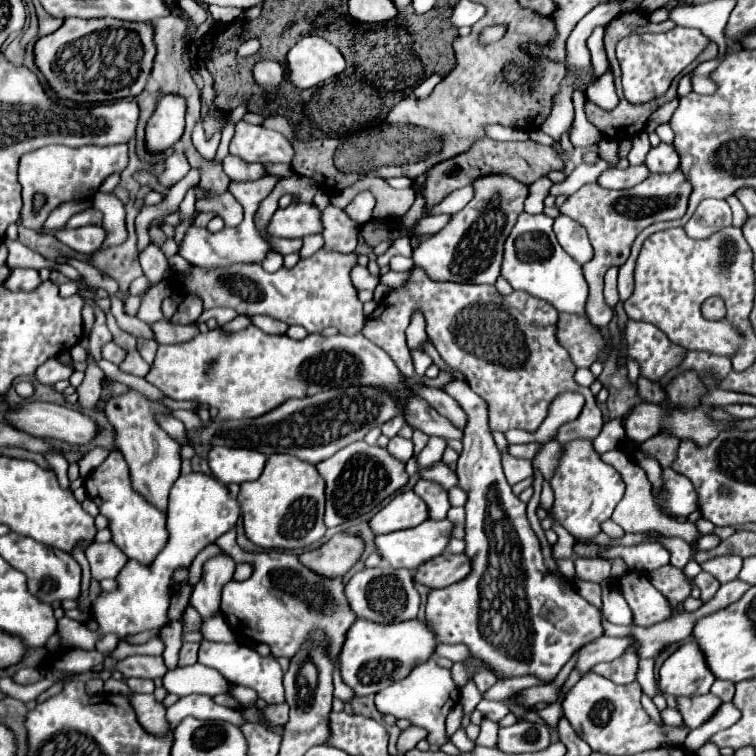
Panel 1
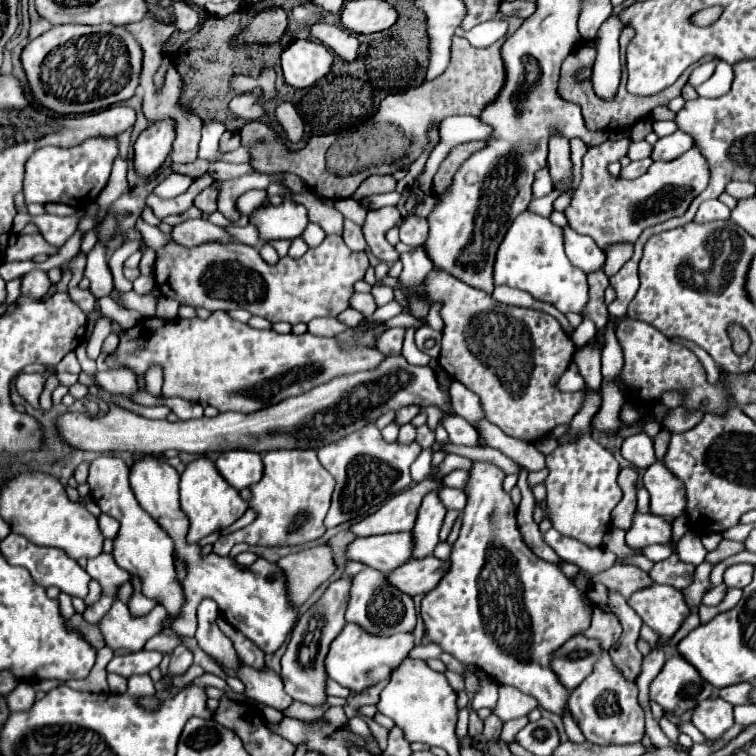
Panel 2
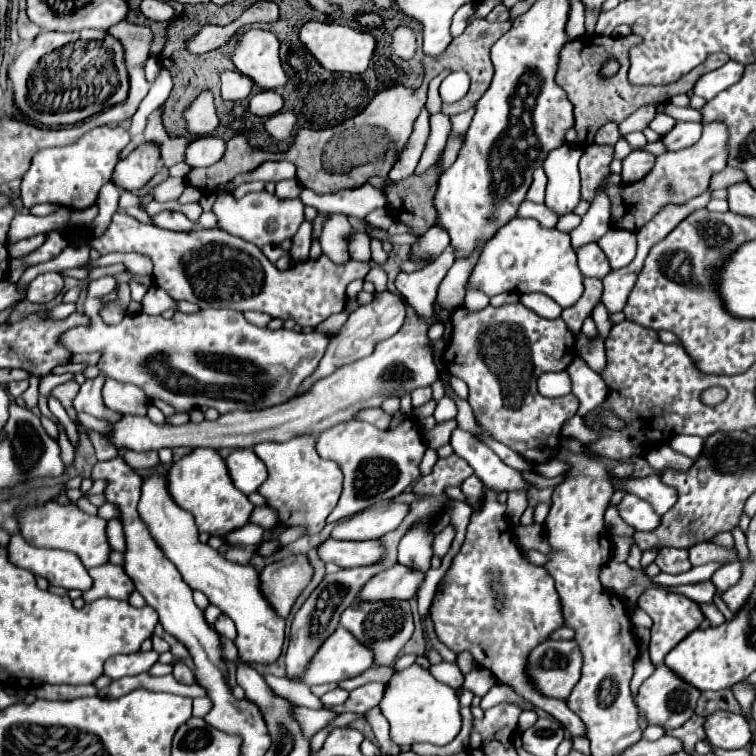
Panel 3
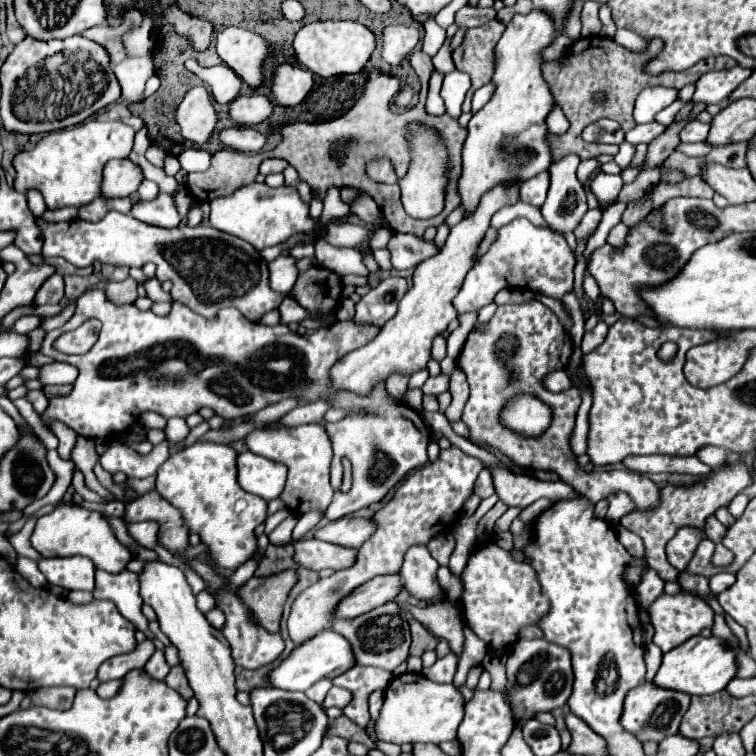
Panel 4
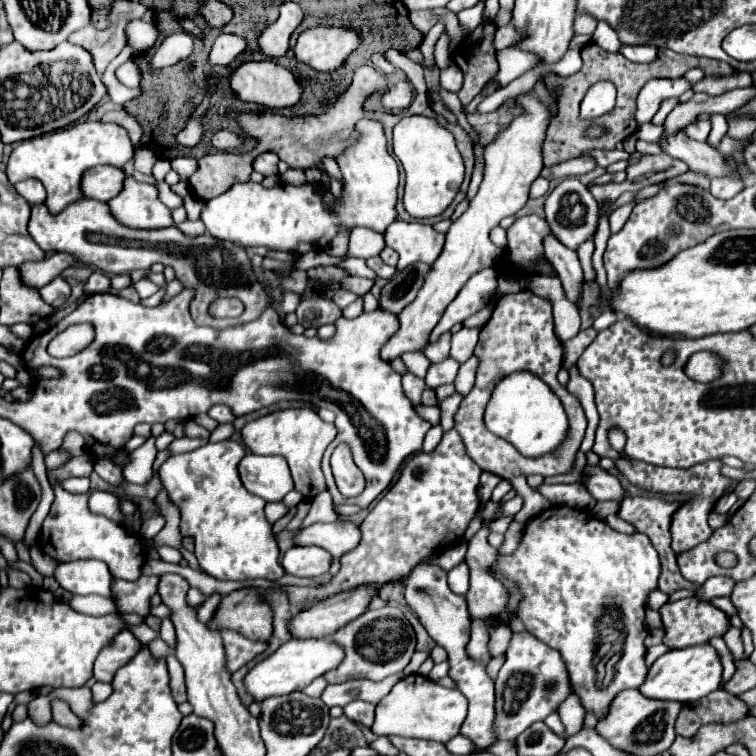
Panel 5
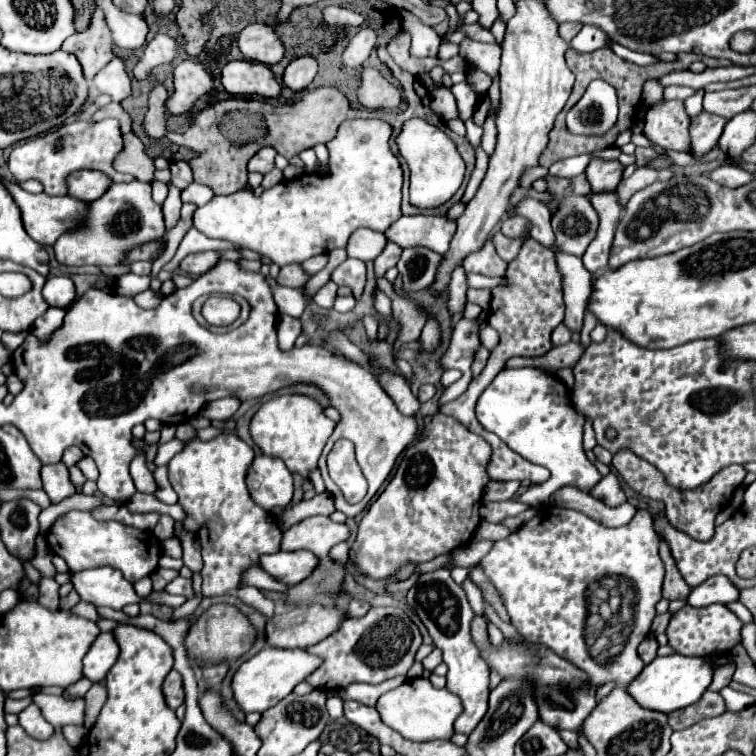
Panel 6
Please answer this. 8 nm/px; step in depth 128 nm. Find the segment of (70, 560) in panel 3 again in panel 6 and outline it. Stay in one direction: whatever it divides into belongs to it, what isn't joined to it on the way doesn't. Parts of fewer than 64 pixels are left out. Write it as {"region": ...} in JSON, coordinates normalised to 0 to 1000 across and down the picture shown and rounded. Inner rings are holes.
{"region":[[[124,751],[95,759],[95,775],[111,796],[161,807],[167,799],[185,796],[177,775],[151,751]],[[201,782],[200,787],[194,790],[200,796],[213,800],[224,800],[230,804],[239,802],[247,795],[242,788],[230,788],[222,786],[220,782]]]}

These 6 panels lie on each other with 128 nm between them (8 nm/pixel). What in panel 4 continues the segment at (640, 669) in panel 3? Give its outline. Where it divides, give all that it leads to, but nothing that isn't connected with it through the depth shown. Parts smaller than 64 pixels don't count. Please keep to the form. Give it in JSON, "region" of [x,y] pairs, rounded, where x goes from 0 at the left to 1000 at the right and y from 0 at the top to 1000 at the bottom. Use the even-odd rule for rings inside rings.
{"region":[[[857,852],[854,862],[852,862],[852,876],[854,876],[854,899],[862,899],[862,894],[870,889],[873,884],[873,870],[876,870],[876,860],[868,852]]]}

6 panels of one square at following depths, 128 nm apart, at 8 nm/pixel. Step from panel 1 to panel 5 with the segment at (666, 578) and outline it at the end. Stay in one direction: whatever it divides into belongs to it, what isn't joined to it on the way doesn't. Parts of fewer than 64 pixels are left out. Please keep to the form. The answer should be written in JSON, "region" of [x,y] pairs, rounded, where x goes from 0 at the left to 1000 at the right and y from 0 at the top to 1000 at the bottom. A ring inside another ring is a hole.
{"region":[[[828,606],[815,608],[815,619],[833,635],[833,640],[849,648],[868,651],[868,653],[910,653],[913,656],[913,661],[907,661],[889,683],[886,704],[889,704],[889,728],[894,733],[910,725],[918,725],[942,709],[942,698],[937,696],[937,683],[944,675],[947,664],[960,653],[960,648],[968,640],[968,632],[960,632],[955,627],[955,616],[958,614],[952,608],[937,608],[913,622],[894,622],[894,619],[873,619],[873,616],[844,611],[844,608],[828,608]]]}

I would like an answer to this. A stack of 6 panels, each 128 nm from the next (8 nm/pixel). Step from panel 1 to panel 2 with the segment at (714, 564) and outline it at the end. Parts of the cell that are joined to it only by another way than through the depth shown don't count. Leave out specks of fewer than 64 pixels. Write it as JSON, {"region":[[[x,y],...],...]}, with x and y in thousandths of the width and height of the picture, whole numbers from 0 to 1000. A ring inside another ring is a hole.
{"region":[[[955,771],[940,782],[934,784],[929,792],[929,798],[937,802],[944,802],[951,799],[958,791],[962,782],[962,775]]]}

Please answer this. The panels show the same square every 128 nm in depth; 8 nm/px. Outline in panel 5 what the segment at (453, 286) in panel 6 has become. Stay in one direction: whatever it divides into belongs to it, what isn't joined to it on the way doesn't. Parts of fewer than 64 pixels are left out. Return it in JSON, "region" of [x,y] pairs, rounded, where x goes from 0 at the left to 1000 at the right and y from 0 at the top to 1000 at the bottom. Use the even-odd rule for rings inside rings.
{"region":[[[640,354],[630,362],[624,362],[619,368],[619,373],[614,376],[614,381],[606,386],[606,392],[593,402],[587,418],[582,421],[582,426],[571,437],[569,452],[577,452],[585,439],[595,437],[603,426],[614,426],[619,418],[632,413],[640,405],[640,394],[646,389],[656,389],[659,362],[661,360],[653,354]]]}

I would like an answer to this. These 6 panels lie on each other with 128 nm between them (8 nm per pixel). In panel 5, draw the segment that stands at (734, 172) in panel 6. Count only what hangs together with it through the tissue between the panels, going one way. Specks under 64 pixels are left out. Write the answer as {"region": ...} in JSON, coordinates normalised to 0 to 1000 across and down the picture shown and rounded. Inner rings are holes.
{"region":[[[976,233],[942,235],[942,243],[939,243],[939,254],[942,254],[947,262],[955,262],[955,265],[974,259],[981,249],[984,249],[984,241],[981,241]]]}

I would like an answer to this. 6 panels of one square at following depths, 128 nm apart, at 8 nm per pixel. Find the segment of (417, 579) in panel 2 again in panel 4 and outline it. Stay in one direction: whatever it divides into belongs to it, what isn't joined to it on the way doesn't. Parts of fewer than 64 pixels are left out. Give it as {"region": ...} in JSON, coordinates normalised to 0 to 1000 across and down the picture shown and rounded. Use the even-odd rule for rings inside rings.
{"region":[[[497,762],[463,783],[450,799],[444,802],[442,817],[468,817],[476,812],[489,810],[497,802],[516,796],[529,783],[529,762]]]}

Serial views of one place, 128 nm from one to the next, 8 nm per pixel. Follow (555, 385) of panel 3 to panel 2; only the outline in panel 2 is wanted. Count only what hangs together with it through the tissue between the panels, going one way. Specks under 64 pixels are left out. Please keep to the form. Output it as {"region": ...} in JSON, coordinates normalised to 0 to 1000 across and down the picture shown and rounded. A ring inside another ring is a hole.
{"region":[[[754,481],[754,487],[746,492],[746,497],[741,497],[741,505],[735,505],[735,513],[741,513],[741,519],[767,516],[770,511],[772,511],[772,500],[767,497],[767,492],[759,481]]]}

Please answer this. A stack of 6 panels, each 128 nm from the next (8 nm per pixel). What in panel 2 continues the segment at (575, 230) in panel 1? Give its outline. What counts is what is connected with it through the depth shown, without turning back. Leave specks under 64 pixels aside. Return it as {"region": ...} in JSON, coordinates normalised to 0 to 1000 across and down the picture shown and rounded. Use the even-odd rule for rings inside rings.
{"region":[[[746,302],[746,320],[749,320],[749,336],[754,347],[762,354],[772,357],[775,362],[788,360],[799,352],[802,339],[780,312],[770,312],[757,302]]]}

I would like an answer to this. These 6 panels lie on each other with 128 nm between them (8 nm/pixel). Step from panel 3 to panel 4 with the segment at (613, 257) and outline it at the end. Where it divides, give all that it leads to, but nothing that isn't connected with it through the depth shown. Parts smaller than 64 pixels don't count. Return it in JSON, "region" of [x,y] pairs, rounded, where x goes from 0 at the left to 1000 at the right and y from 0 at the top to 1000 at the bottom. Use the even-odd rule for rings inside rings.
{"region":[[[817,296],[817,299],[812,299],[810,304],[807,304],[807,310],[804,310],[804,323],[823,323],[825,320],[825,312],[831,310],[831,299],[823,299],[823,296]]]}

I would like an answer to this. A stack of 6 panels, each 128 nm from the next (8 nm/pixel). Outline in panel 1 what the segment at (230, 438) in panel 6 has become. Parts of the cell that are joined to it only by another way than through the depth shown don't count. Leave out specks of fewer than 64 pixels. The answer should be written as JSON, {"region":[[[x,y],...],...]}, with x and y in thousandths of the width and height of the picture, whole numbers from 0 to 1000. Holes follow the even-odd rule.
{"region":[[[251,624],[238,630],[225,651],[222,667],[222,720],[206,735],[198,749],[185,749],[183,743],[169,741],[161,757],[156,759],[156,780],[153,783],[135,783],[122,802],[122,812],[130,823],[127,833],[106,823],[85,823],[77,820],[77,844],[85,854],[98,854],[108,860],[122,860],[127,849],[140,839],[183,839],[190,833],[214,831],[220,825],[220,807],[222,807],[222,775],[228,770],[228,757],[235,749],[251,749],[259,733],[288,709],[302,704],[312,696],[317,685],[317,667],[304,653],[304,648],[278,627]]]}

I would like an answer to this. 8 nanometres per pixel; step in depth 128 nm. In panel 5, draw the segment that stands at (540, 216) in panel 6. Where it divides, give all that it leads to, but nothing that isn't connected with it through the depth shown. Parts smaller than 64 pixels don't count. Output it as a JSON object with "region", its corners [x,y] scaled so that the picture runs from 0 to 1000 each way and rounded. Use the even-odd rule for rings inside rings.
{"region":[[[725,310],[720,315],[720,339],[733,352],[749,394],[757,402],[765,402],[765,394],[770,392],[770,384],[772,384],[772,360],[770,360],[765,336],[749,328],[746,323],[741,323],[741,317],[735,317],[733,310]]]}

